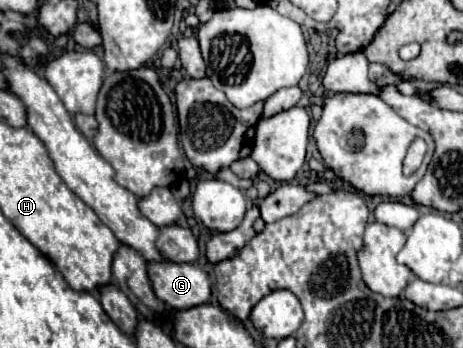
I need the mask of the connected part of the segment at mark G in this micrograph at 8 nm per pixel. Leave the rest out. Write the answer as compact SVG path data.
M150 261L148 263L148 279L152 289L160 301L164 301L170 309L190 309L210 301L210 279L208 275L192 265L192 263L172 263L172 261Z

